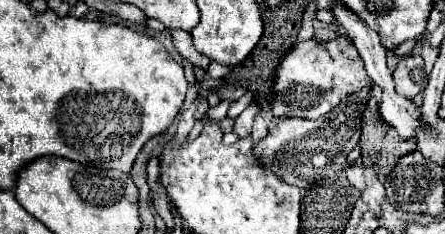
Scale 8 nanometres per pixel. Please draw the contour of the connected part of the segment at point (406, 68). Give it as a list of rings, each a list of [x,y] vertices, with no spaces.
[[[419,55],[403,57],[393,73],[393,79],[395,79],[395,91],[407,99],[413,99],[427,85],[423,59]]]

